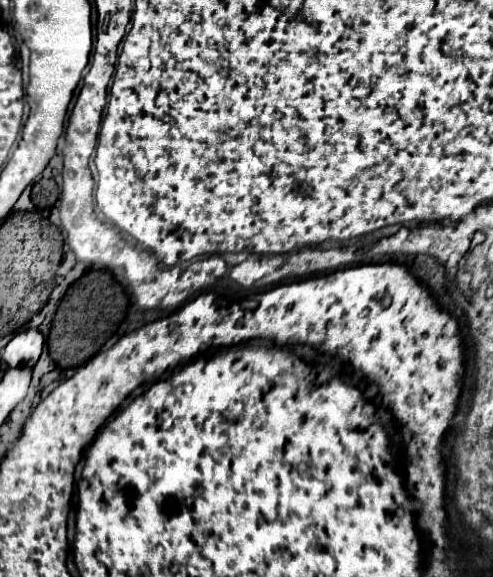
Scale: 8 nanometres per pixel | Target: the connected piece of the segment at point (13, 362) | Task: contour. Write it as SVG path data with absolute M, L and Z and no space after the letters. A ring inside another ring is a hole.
M39 329L19 331L3 349L3 361L9 367L33 367L41 355L43 341Z

